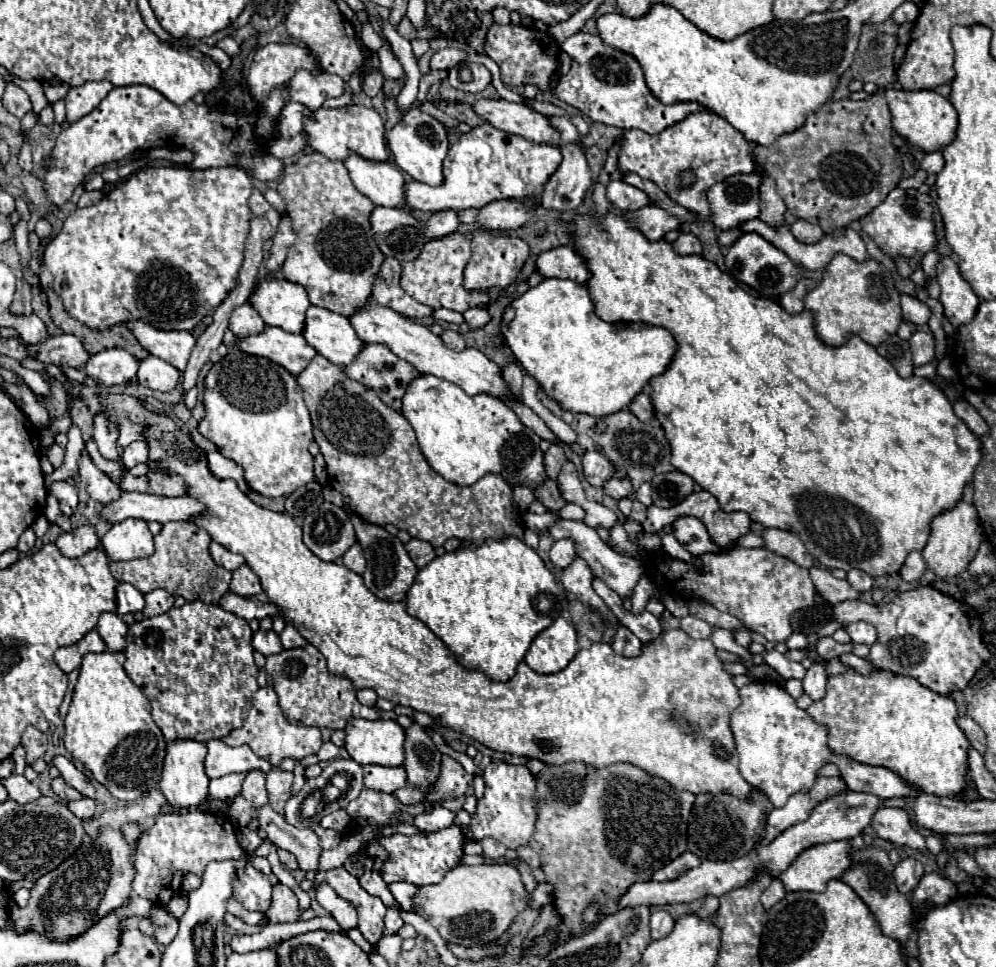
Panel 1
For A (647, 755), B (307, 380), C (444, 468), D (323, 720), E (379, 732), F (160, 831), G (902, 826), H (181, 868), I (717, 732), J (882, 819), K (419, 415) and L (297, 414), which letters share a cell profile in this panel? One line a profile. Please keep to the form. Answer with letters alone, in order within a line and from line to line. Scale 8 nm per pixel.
A I
B
C K
D
E
F H
G J
L

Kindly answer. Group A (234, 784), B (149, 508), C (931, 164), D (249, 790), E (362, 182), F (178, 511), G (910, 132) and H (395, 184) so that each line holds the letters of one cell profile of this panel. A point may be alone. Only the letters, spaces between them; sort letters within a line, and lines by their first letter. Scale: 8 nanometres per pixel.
A
B F
C
D
E H
G

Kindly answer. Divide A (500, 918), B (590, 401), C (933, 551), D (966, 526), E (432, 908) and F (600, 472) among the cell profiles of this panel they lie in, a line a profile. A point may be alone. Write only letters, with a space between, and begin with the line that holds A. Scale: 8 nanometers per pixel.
A E
B
C D
F

